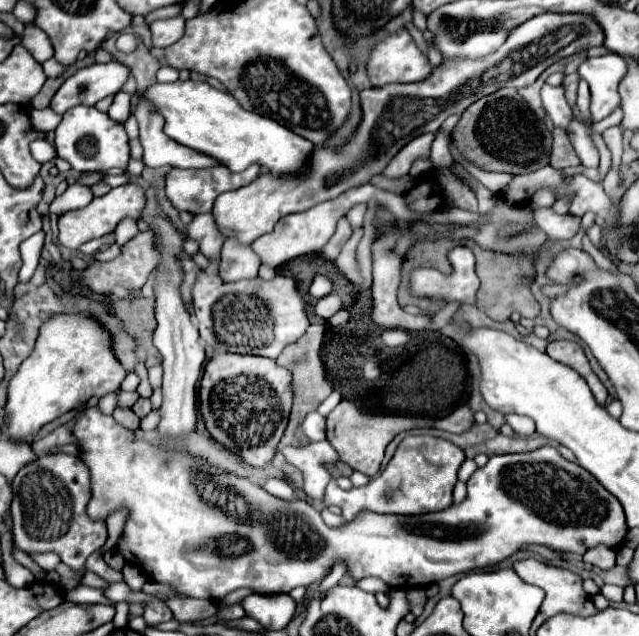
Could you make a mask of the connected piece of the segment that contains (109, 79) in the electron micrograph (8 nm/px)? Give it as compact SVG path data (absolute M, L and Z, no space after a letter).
M116 60L80 68L60 86L60 90L52 98L50 108L58 114L64 114L78 104L94 106L98 100L110 94L118 94L126 84L128 76L130 68Z

